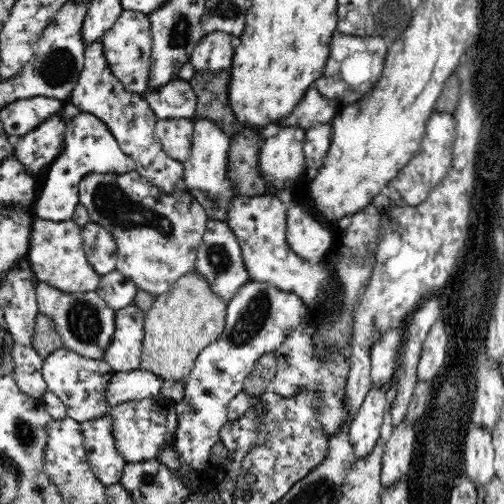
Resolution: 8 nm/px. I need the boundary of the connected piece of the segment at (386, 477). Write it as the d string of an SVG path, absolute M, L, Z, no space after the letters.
M402 421L397 427L393 428L392 436L388 438L386 448L384 448L382 472L380 472L383 488L389 487L404 478L410 470L414 450L416 450L414 423Z

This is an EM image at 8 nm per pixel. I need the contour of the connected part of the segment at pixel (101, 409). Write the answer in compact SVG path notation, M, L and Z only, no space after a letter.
M64 347L50 354L42 365L42 375L48 390L62 400L62 404L66 405L67 416L78 423L109 414L112 406L104 401L104 392L114 374L112 367L103 359L90 359Z

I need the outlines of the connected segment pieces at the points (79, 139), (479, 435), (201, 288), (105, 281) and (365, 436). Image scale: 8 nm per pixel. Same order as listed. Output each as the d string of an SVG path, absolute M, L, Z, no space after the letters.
M80 112L66 120L66 123L67 131L62 152L41 176L42 180L32 210L36 218L53 222L64 222L74 217L76 208L81 203L78 184L86 174L99 172L120 175L132 172L136 168L134 160L120 149L118 141L112 135L112 131L108 131L102 119L90 113Z
M472 425L468 427L464 440L464 475L470 477L478 490L488 484L494 473L494 443L492 443L492 430L484 425Z
M196 270L182 276L168 293L156 296L154 304L145 311L143 352L138 369L154 372L162 380L178 381L190 375L200 352L222 336L226 324L226 306L226 301L212 291L205 277L197 274Z
M118 270L112 271L101 276L97 294L106 301L108 307L115 311L134 305L134 298L139 292L136 284L124 277L124 274L121 274Z
M386 386L368 388L362 406L354 414L348 424L348 438L352 443L357 458L364 458L372 452L376 442L380 440L380 426L384 424L384 416L390 412L396 390Z

